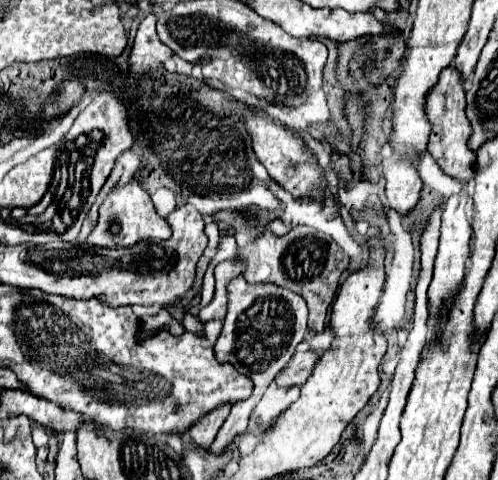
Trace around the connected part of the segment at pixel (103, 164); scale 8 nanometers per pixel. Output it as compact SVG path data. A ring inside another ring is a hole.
M112 93L96 95L92 103L76 117L72 129L60 141L60 145L64 145L64 141L72 141L72 137L92 137L92 141L96 141L96 161L92 161L92 197L96 197L102 185L106 183L118 155L122 155L126 149L132 147L132 133L128 129L126 105L120 99L112 97Z

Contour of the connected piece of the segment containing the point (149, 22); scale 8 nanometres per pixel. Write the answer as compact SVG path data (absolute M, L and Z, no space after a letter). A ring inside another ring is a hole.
M154 13L146 15L146 19L142 21L142 25L140 25L138 33L136 33L136 41L134 41L132 55L130 55L132 75L140 77L140 75L148 73L152 69L152 65L162 67L172 57L174 57L172 49L168 49L164 43L158 41Z

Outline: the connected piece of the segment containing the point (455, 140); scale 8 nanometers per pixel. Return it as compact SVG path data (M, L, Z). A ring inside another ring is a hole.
M452 67L444 69L440 73L440 81L436 89L428 93L426 99L426 117L432 123L432 133L430 133L430 143L428 143L428 153L436 159L436 163L442 167L442 171L450 177L454 177L460 183L472 181L474 173L472 163L474 163L474 153L468 149L468 137L472 133L472 127L466 119L464 107L466 107L466 91L464 91L464 81L460 79L460 73L454 71Z

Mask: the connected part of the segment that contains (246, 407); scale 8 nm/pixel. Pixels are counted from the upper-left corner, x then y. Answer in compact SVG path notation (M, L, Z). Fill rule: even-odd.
M236 277L228 285L228 299L228 315L224 319L224 329L216 341L216 357L220 361L236 365L242 375L250 377L254 391L248 399L236 401L236 405L232 405L232 411L220 427L216 441L210 445L210 451L214 455L222 455L234 437L246 431L252 409L258 405L266 387L274 381L278 371L292 359L296 345L306 335L308 321L308 307L302 297L276 285L248 285L244 277Z

